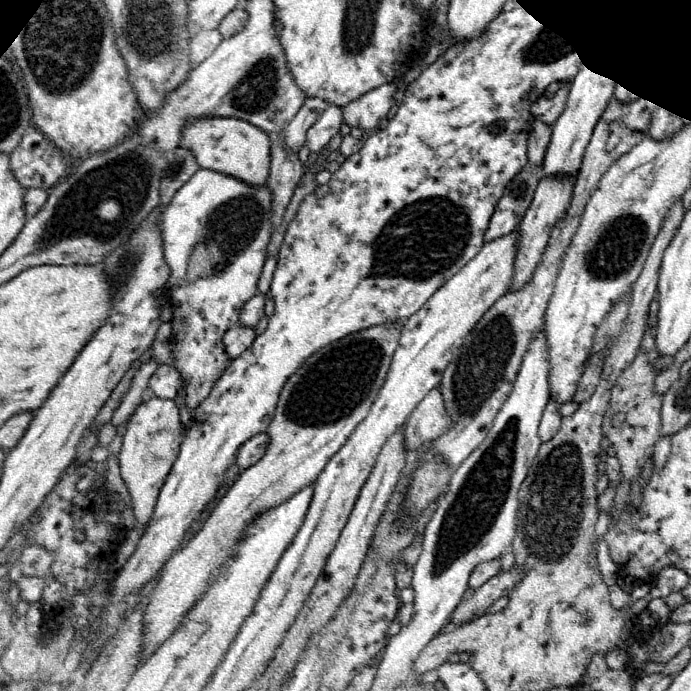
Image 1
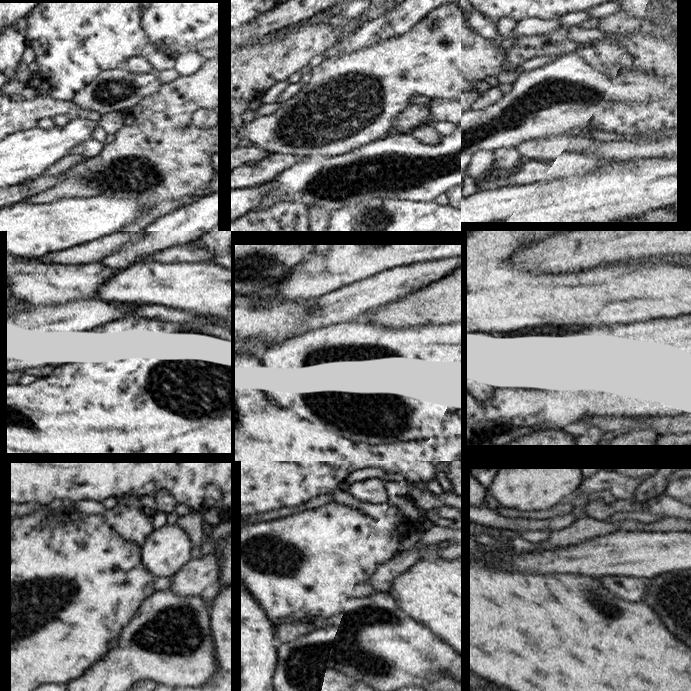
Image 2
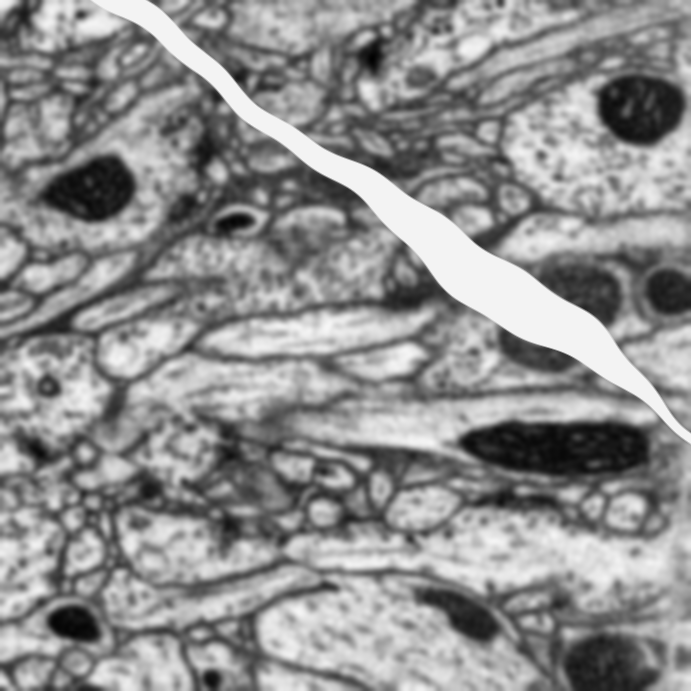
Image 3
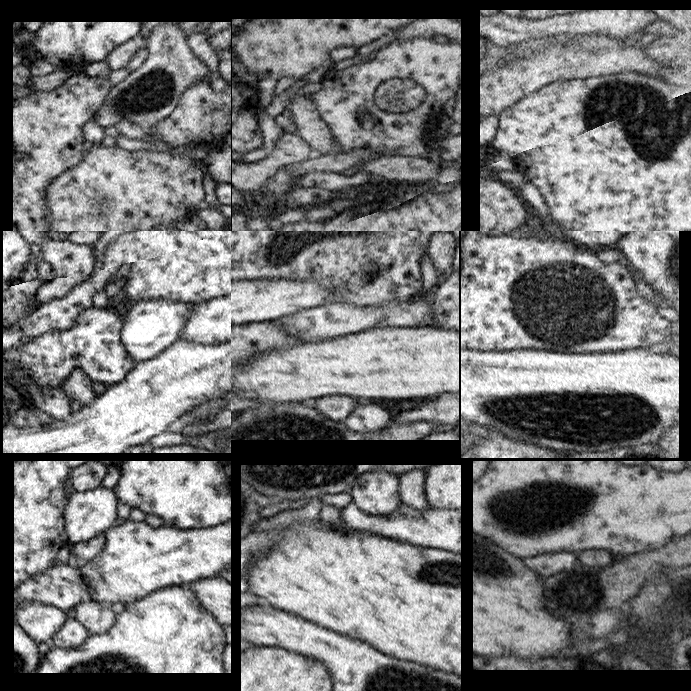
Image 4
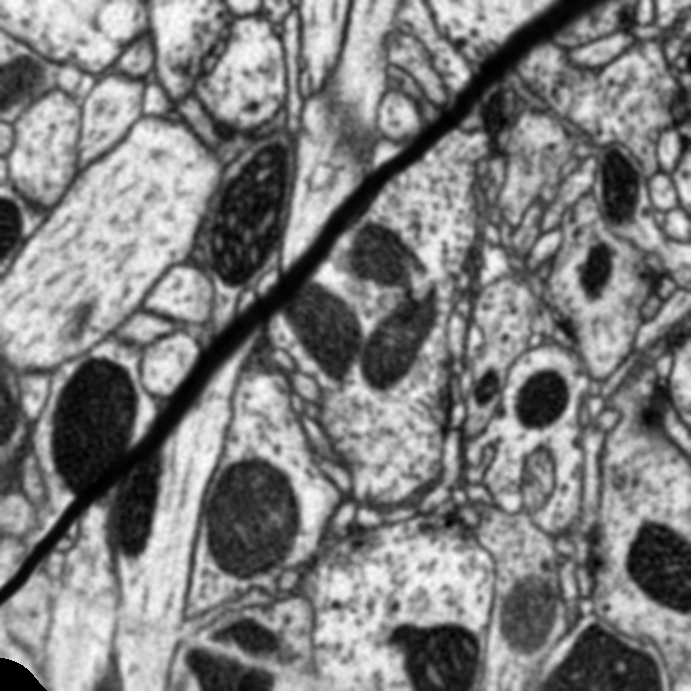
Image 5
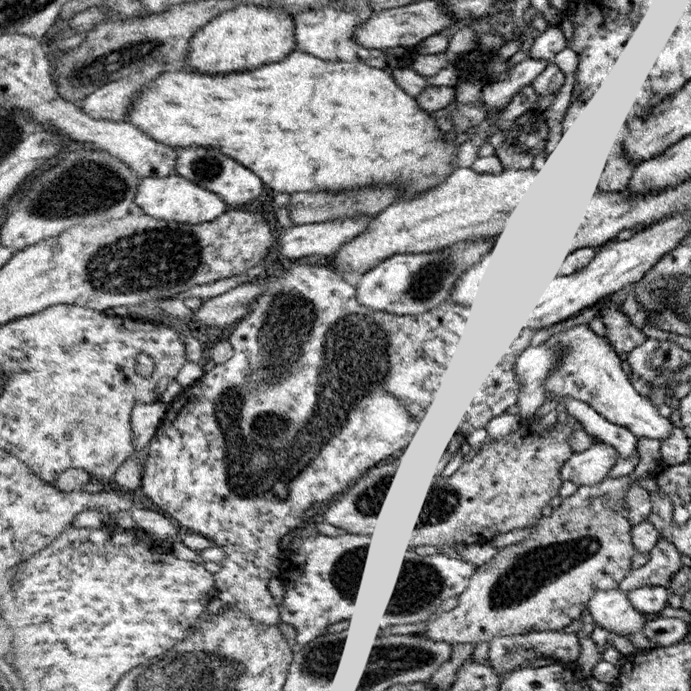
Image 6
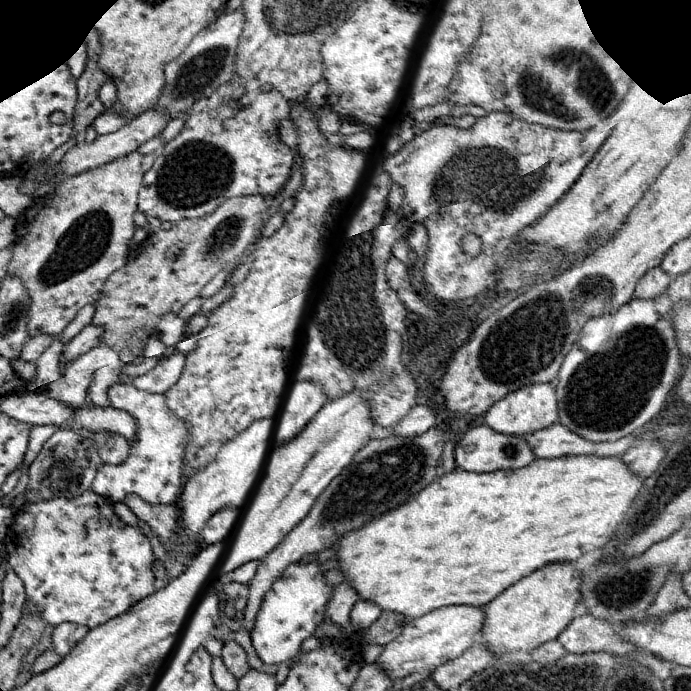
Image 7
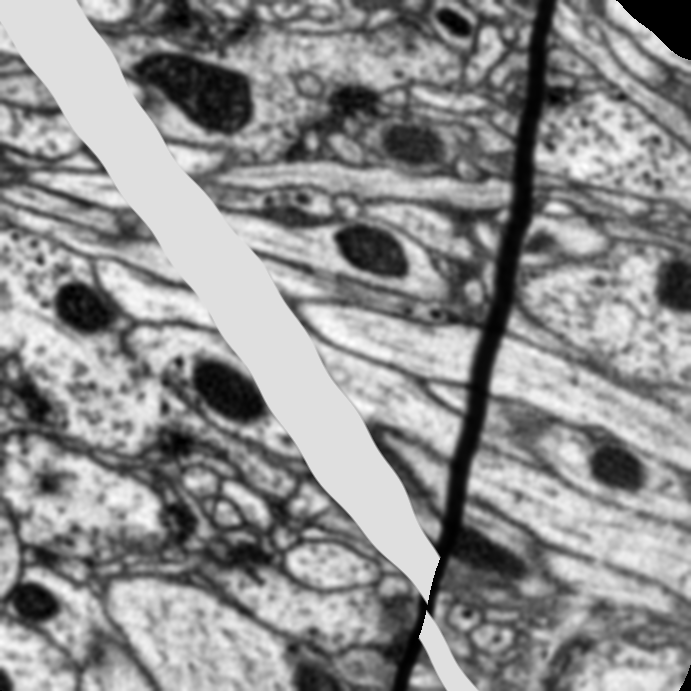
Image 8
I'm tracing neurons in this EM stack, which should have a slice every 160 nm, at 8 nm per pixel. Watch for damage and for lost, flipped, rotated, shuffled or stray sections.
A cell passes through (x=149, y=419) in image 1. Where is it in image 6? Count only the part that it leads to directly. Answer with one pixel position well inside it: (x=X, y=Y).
(x=170, y=197)

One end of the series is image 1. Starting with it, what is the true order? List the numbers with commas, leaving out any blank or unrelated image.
1, 2, 8, 3, 4, 5, 7, 6

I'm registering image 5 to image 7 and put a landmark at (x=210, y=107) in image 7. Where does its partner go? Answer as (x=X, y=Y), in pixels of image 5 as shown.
(x=555, y=465)

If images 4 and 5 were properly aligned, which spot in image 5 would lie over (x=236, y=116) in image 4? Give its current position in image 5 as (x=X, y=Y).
(x=571, y=308)

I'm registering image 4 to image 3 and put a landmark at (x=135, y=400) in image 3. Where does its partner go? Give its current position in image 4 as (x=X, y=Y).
(x=167, y=372)

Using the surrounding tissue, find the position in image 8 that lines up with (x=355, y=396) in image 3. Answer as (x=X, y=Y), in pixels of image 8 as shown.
(x=368, y=400)

